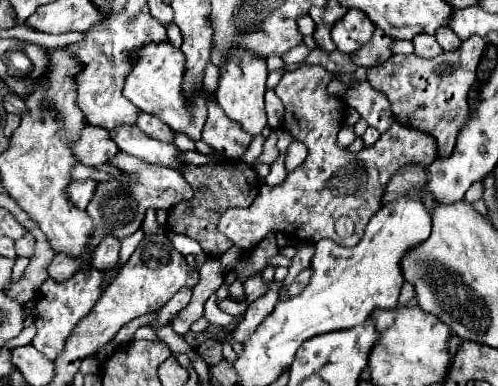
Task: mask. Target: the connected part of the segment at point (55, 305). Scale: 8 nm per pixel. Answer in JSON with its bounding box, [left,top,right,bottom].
[33,267,105,361]

